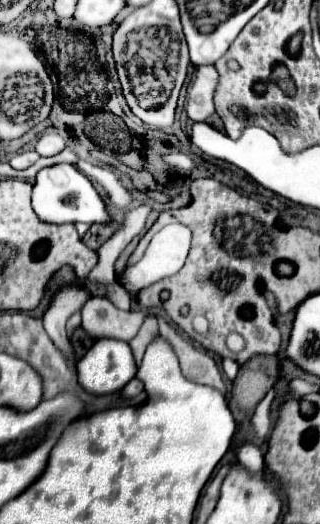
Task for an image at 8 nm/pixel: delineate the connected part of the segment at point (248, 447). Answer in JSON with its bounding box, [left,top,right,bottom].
[238,441,264,473]

